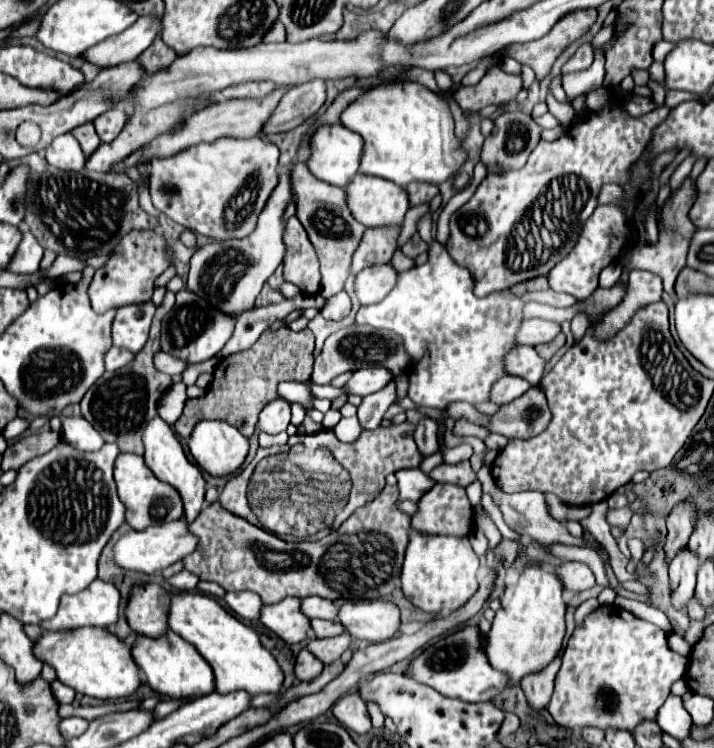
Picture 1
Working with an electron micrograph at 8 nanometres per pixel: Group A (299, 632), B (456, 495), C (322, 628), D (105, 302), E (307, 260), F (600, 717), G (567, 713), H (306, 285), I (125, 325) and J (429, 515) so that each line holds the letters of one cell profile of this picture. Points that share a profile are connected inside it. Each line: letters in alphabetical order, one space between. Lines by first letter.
A
B J
C
D
E H
F G
I

